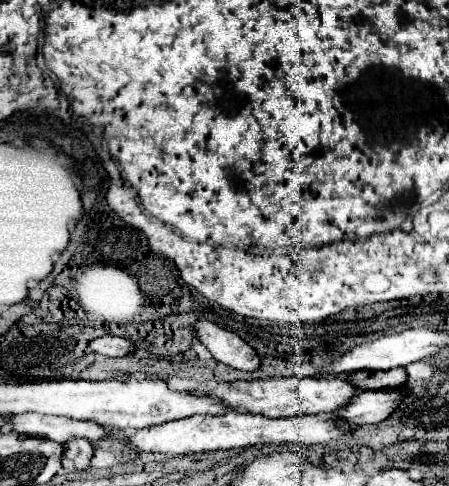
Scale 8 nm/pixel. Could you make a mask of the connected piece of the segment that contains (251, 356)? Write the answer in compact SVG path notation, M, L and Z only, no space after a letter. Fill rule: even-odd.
M197 319L193 323L193 329L201 345L211 351L217 361L241 371L255 371L259 367L259 357L255 349L249 347L233 331L227 331L225 327L219 327L209 319Z

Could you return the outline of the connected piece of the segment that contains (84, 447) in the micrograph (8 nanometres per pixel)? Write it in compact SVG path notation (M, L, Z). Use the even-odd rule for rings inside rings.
M69 439L65 443L65 455L75 463L77 469L87 469L89 459L93 457L93 445L87 439Z

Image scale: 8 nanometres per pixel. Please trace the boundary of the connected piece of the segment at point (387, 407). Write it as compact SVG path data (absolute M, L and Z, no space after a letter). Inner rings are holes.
M361 391L337 409L337 415L353 427L387 419L403 399L399 391Z

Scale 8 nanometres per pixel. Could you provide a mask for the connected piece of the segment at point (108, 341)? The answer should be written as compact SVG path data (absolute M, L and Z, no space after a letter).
M103 335L103 337L91 339L87 349L93 353L99 353L99 355L105 355L105 357L123 357L123 355L133 351L133 345L123 337Z

